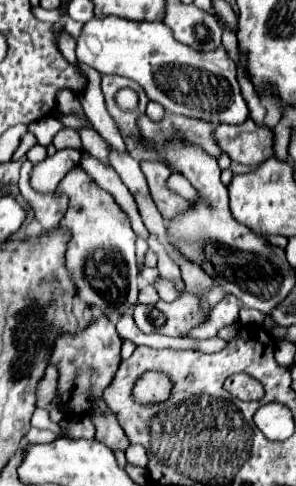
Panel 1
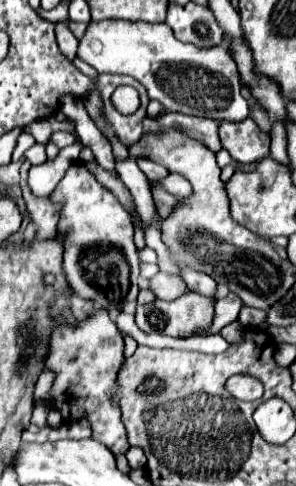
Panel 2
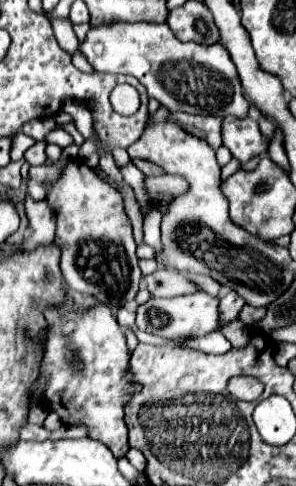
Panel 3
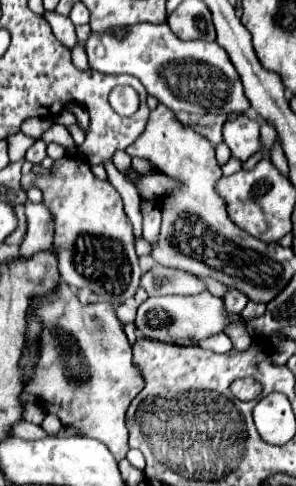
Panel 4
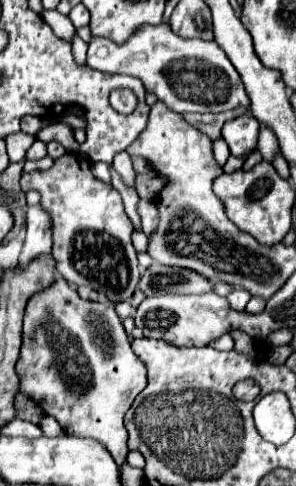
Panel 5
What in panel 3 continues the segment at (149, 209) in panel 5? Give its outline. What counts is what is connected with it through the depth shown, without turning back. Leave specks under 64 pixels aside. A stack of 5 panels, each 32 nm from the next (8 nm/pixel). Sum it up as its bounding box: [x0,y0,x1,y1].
[144,208,162,252]

